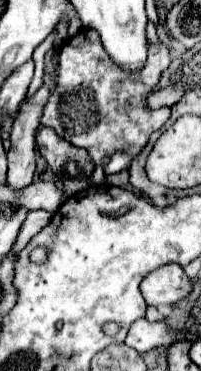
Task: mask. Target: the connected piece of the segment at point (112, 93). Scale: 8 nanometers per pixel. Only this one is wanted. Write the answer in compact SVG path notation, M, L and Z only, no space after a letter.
M81 29L61 47L57 61L57 83L43 107L41 125L51 127L71 145L87 149L97 167L103 157L111 157L121 149L135 157L145 147L151 133L171 117L169 107L155 111L147 107L147 97L159 83L159 77L169 63L171 59L165 45L149 45L145 67L137 73L127 73L111 63L99 35L93 29Z

